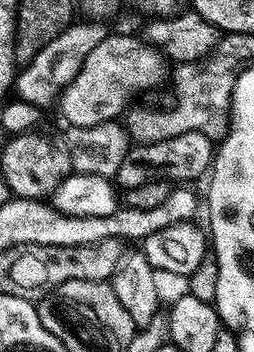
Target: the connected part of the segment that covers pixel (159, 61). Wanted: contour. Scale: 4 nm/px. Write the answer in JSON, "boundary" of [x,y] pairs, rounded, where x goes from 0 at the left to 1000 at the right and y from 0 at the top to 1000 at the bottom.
{"boundary":[[[425,97],[335,165],[335,188],[224,276],[232,318],[280,349],[283,366],[417,352],[488,327],[512,273],[594,261],[657,205],[661,162],[606,125],[531,102]]]}

